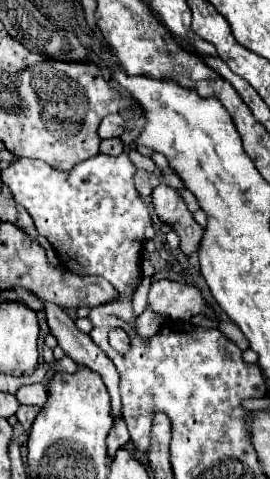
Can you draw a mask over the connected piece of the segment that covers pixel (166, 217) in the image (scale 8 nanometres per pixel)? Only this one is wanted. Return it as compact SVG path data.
M161 183L153 191L153 205L155 205L155 213L159 215L159 219L163 223L171 225L171 229L179 235L181 251L185 255L195 253L197 243L203 237L203 227L199 223L195 223L195 219L193 219L191 211L187 209L185 201L181 199L181 195L175 189Z

